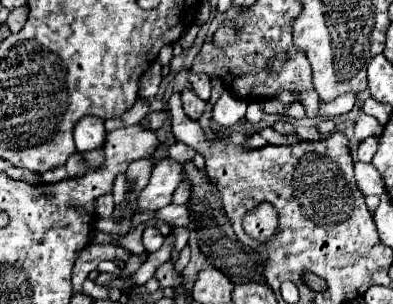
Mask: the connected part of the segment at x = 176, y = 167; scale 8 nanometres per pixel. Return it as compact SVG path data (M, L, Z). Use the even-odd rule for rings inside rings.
M161 159L155 163L147 187L139 193L139 211L157 211L171 203L171 195L181 183L181 163L173 159Z

